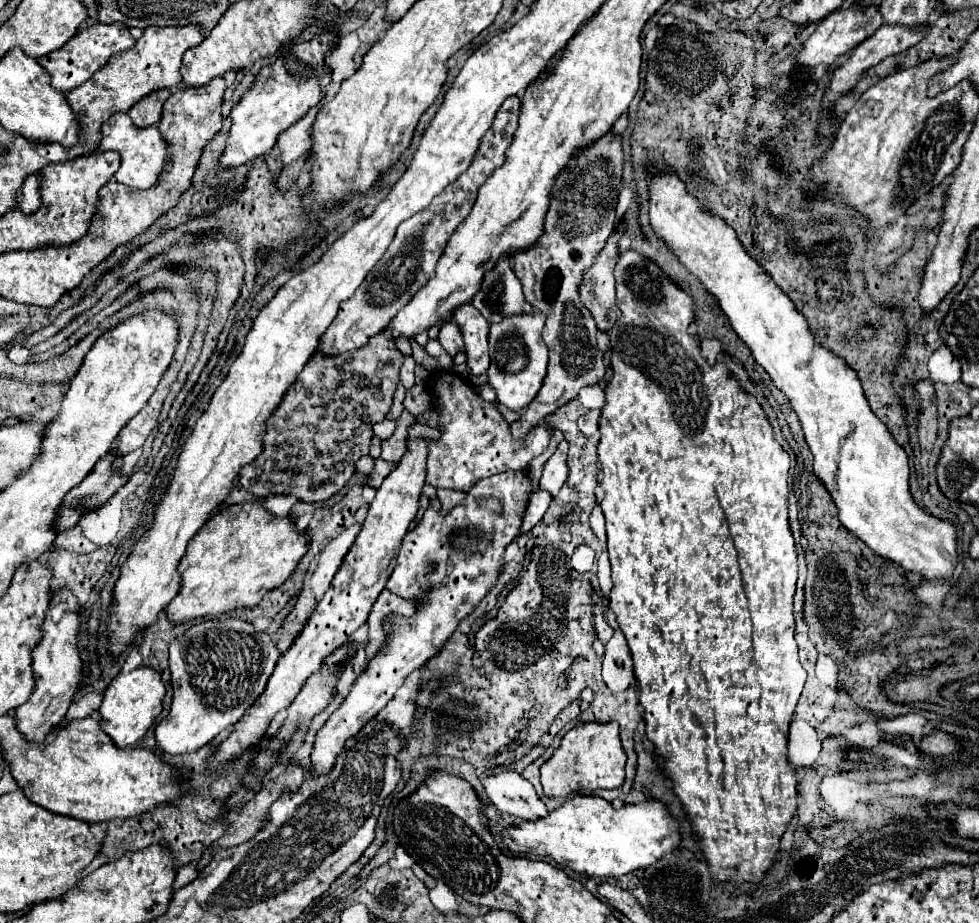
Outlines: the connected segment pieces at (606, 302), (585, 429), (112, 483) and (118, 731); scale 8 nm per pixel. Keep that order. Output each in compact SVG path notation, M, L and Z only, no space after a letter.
M619 224L617 230L605 242L605 248L599 252L597 260L585 274L581 284L581 302L593 314L597 328L609 332L609 328L621 316L621 310L615 304L615 278L613 268L617 264L617 240L621 238L625 224Z
M591 410L589 414L581 416L579 428L581 428L581 432L585 436L593 436L597 432L597 428L599 428L599 414L601 414L601 410Z
M107 454L99 460L99 464L93 468L93 472L75 486L63 500L57 516L57 530L71 528L85 512L95 510L105 500L109 500L121 486L127 484L129 476L119 474L111 468L115 460L115 454Z
M141 666L127 674L119 672L107 686L103 704L99 708L101 728L113 738L113 742L117 746L121 746L121 748L133 746L147 734L147 730L155 722L155 718L161 714L163 698L165 698L165 686L161 682L159 672L155 672L153 668Z

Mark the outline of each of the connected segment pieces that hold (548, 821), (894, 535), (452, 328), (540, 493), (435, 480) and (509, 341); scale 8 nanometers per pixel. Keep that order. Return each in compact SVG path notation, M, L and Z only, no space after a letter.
M575 794L543 818L505 828L501 838L513 854L553 858L561 868L571 868L579 874L619 878L673 852L681 834L677 820L657 800L625 804L621 810L615 810L599 796Z
M651 160L647 164L649 178L649 224L659 240L677 256L677 260L697 276L703 286L717 298L719 308L727 316L731 328L737 336L747 344L755 362L769 374L771 382L785 394L791 408L795 410L805 442L813 454L813 472L819 482L829 492L831 500L839 508L839 522L851 534L855 534L861 542L865 542L875 554L899 564L905 570L919 572L925 578L945 578L953 576L953 568L957 562L957 540L955 526L943 522L939 518L929 516L923 508L919 508L909 492L909 460L905 450L893 440L887 426L871 412L857 372L831 350L823 348L813 332L809 332L809 324L805 316L795 308L791 298L771 280L771 276L747 256L745 248L735 236L735 230L725 224L719 216L711 214L701 202L689 194L683 180L677 176L675 168L665 160Z
M449 320L449 324L443 324L439 330L439 342L445 348L445 352L449 356L455 356L459 352L463 352L463 334L457 328L457 324L453 324L453 320Z
M535 490L531 494L529 510L525 512L525 518L523 518L523 524L521 524L521 532L529 532L543 518L543 514L549 508L549 502L551 502L551 496L545 490Z
M443 370L433 372L429 376L429 390L435 390L431 408L439 412L443 428L439 442L429 440L427 484L435 488L465 492L481 478L507 470L525 470L529 462L549 446L551 428L543 424L531 428L523 440L515 440L503 414L497 410L497 404L481 400L477 390L457 374Z
M517 314L507 316L497 324L491 324L489 330L489 356L491 366L487 370L489 384L497 390L497 402L511 408L523 410L539 392L545 372L547 372L547 346L541 338L545 316L535 314Z

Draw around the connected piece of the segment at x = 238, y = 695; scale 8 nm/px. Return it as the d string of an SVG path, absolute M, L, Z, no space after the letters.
M241 618L203 620L169 644L173 704L169 716L155 728L157 744L167 754L195 752L217 734L241 720L245 710L263 694L281 652L267 632L257 632Z

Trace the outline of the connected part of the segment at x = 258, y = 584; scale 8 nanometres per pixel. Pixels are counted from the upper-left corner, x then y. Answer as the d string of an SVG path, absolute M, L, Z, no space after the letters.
M241 502L225 506L195 534L195 538L187 546L187 554L179 564L179 574L183 580L181 592L165 608L169 620L173 624L185 624L195 618L219 616L235 608L255 606L267 592L279 588L295 572L299 560L309 550L309 538L311 536L307 532L299 532L295 528L295 520L291 518L291 514L275 516L261 502Z

